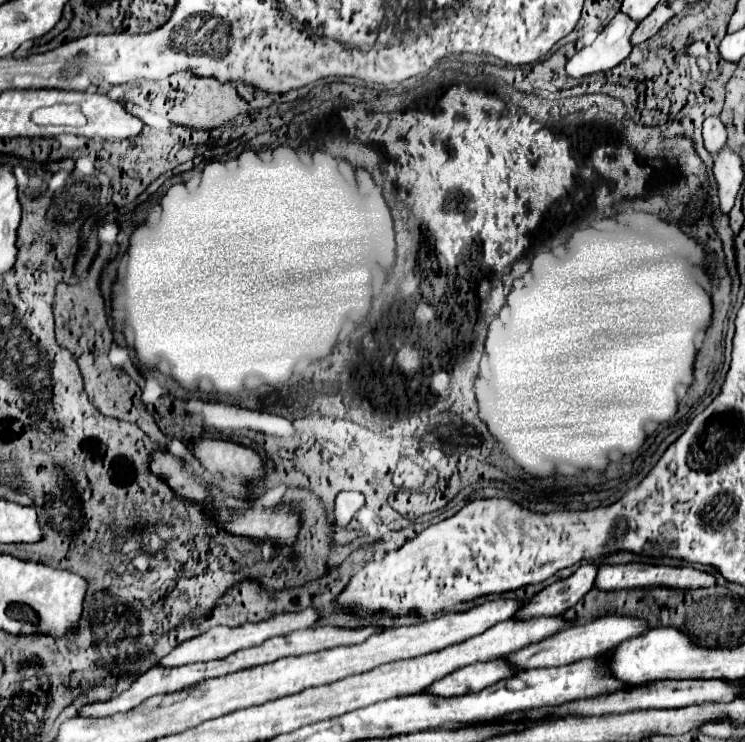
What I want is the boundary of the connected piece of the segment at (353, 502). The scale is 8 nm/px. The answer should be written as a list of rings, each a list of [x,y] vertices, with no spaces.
[[[340,492],[336,496],[336,508],[334,508],[336,524],[346,526],[362,504],[364,504],[364,496],[360,492]]]

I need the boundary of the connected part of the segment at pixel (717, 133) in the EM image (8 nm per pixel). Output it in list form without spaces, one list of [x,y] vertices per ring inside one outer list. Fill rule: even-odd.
[[[708,116],[704,120],[704,146],[708,152],[712,152],[712,156],[716,156],[716,152],[720,152],[720,148],[724,148],[726,144],[726,126],[722,124],[720,116]]]

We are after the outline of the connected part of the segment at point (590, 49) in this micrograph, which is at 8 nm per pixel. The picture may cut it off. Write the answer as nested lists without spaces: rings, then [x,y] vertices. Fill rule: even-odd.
[[[618,12],[590,46],[582,48],[576,56],[568,60],[566,72],[572,78],[584,78],[588,74],[604,72],[618,66],[622,60],[628,58],[632,50],[630,36],[636,26],[638,22],[634,24],[628,14]]]

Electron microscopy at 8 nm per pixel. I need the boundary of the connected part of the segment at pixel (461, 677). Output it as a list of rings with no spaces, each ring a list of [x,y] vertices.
[[[504,660],[468,664],[464,668],[458,668],[450,674],[446,674],[444,678],[436,680],[428,688],[424,688],[424,692],[432,694],[432,696],[444,696],[444,698],[472,694],[472,692],[480,692],[480,690],[496,684],[496,680],[510,676],[514,672],[516,670],[510,664],[506,664]]]

